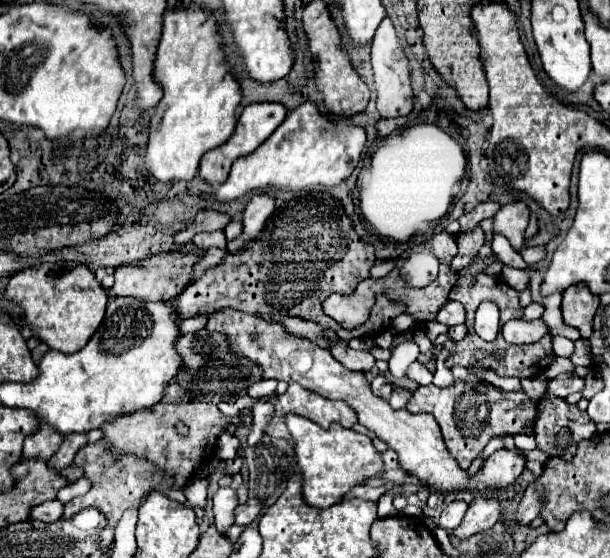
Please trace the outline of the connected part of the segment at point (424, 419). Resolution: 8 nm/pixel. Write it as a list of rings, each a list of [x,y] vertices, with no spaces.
[[[222,309],[208,317],[208,331],[226,333],[232,353],[238,353],[242,357],[248,357],[250,361],[258,363],[264,371],[264,379],[276,379],[286,383],[300,383],[304,389],[314,391],[326,399],[342,399],[346,401],[358,415],[358,423],[368,427],[378,435],[378,439],[386,441],[390,449],[398,453],[400,465],[414,477],[428,481],[428,485],[434,491],[450,493],[454,489],[486,489],[486,487],[508,487],[526,467],[524,451],[510,451],[500,449],[490,455],[484,469],[480,469],[474,477],[468,477],[466,471],[458,469],[458,463],[454,463],[454,457],[450,457],[450,451],[446,449],[442,441],[442,433],[434,417],[430,415],[410,415],[406,409],[392,409],[388,401],[382,401],[376,397],[370,389],[370,383],[366,381],[364,373],[356,373],[346,369],[342,363],[338,363],[326,349],[318,349],[318,345],[300,339],[290,337],[286,331],[272,321],[262,321],[258,315],[234,311],[234,309]]]

